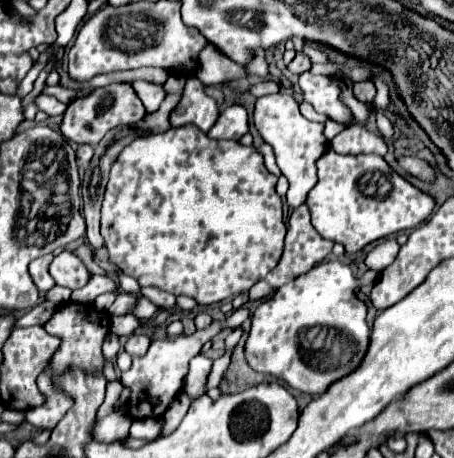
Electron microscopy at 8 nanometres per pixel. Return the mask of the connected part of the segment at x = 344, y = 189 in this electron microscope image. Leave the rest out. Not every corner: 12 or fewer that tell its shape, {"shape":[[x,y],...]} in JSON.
{"shape":[[377,154],[317,160],[323,238],[355,254],[433,212]]}

